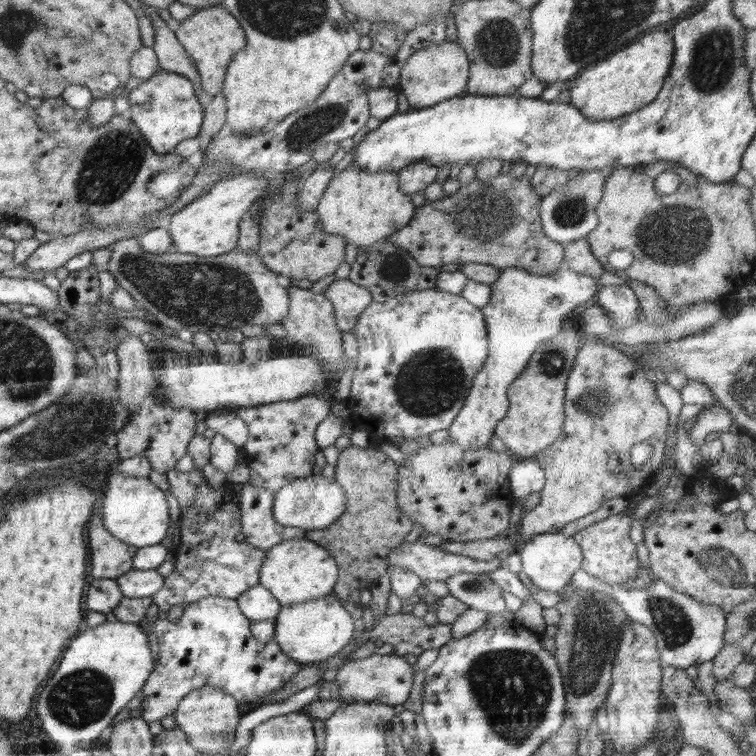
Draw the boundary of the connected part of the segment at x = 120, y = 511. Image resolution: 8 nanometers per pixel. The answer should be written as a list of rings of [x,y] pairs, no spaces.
[[[114,473],[108,478],[108,488],[102,504],[103,523],[112,536],[142,548],[158,545],[170,533],[170,514],[165,492],[154,485],[149,477]]]

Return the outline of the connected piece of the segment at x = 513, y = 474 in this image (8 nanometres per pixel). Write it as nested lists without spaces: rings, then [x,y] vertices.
[[[535,458],[515,462],[509,472],[509,487],[515,499],[524,499],[532,492],[540,492],[545,472]]]

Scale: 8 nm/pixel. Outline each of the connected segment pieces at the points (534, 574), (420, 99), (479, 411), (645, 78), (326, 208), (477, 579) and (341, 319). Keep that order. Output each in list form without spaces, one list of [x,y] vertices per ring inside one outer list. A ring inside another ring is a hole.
[[[561,532],[542,533],[533,536],[519,547],[516,552],[520,555],[522,568],[520,572],[526,574],[538,588],[544,591],[559,592],[571,582],[574,572],[581,568],[583,554],[581,546],[573,539]]]
[[[445,40],[441,43],[432,43],[413,52],[402,65],[398,89],[406,96],[412,108],[431,107],[433,104],[463,94],[469,79],[469,66],[467,54],[456,42]]]
[[[566,267],[543,275],[524,269],[504,268],[489,285],[492,296],[488,304],[480,308],[487,330],[487,357],[472,379],[464,406],[447,428],[450,440],[466,450],[488,447],[496,425],[509,409],[508,387],[526,368],[534,351],[559,334],[563,322],[571,316],[574,308],[588,302],[600,289],[594,277]]]
[[[652,32],[628,48],[612,54],[608,60],[590,66],[578,74],[564,93],[565,99],[575,106],[588,121],[608,121],[624,117],[650,104],[660,92],[664,78],[670,72],[674,54],[672,34]]]
[[[350,164],[330,180],[315,211],[320,217],[324,232],[343,236],[346,243],[355,244],[358,248],[370,248],[410,222],[417,209],[411,198],[400,191],[396,171],[372,174]]]
[[[489,572],[453,574],[445,580],[448,592],[470,609],[480,610],[490,616],[506,610],[504,592],[490,577]]]
[[[336,279],[323,295],[333,304],[337,327],[352,332],[360,313],[372,303],[370,292],[350,279]]]

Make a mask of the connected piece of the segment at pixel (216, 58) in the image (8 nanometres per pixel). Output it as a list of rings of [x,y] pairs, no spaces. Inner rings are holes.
[[[212,5],[184,19],[175,31],[175,35],[186,52],[194,59],[201,76],[201,87],[206,96],[211,97],[220,93],[228,65],[232,62],[233,56],[246,44],[244,29],[238,24],[236,17],[222,5]]]

